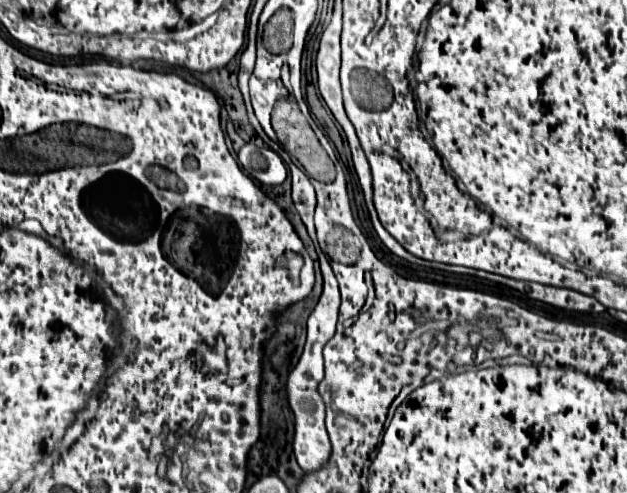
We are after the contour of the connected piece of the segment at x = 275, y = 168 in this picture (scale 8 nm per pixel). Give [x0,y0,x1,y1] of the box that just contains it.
[239,143,287,185]

